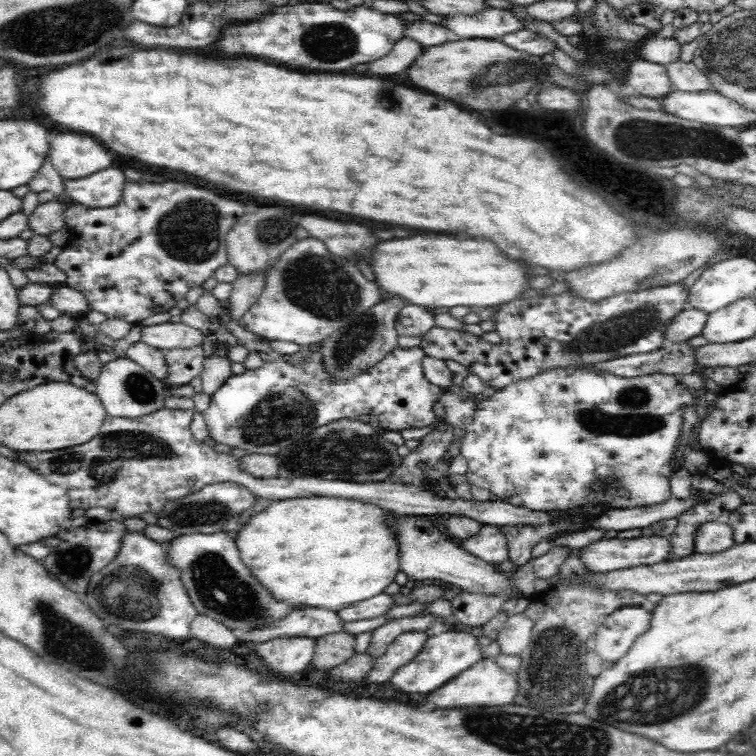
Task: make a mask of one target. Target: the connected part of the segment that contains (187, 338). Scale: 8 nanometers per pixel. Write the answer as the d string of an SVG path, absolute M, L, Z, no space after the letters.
M172 321L145 326L141 331L141 341L161 351L200 347L204 337L200 330Z

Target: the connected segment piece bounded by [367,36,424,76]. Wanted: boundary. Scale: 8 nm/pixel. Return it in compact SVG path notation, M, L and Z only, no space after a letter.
M404 36L395 42L393 49L386 56L367 63L367 70L374 76L405 72L408 65L424 50L415 40Z

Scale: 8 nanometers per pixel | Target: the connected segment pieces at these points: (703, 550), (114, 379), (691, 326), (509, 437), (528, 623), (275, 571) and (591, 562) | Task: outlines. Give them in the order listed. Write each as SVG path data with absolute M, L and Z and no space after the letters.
M724 519L701 523L694 534L695 552L698 554L718 554L735 543L732 527Z
M118 357L104 363L95 383L95 394L104 405L106 414L125 419L138 418L164 409L165 397L169 390L169 386L163 380L158 379L150 371L144 370L144 367L136 364L128 357Z
M687 306L665 326L663 330L664 342L683 342L700 335L707 318L707 312Z
M592 364L588 368L556 366L532 378L510 382L480 404L472 398L462 400L450 388L443 389L439 402L454 429L454 440L455 436L466 436L460 452L466 458L469 483L488 490L500 501L535 511L564 511L600 502L612 509L652 506L671 496L670 460L682 428L680 406L696 404L694 394L683 388L679 376L654 373L620 378L595 370Z
M524 613L508 617L504 628L500 630L497 637L501 653L508 654L508 656L519 655L530 644L534 621L532 618L526 617Z
M317 495L310 498L292 498L271 501L263 511L250 517L242 528L237 530L238 535L235 538L236 546L239 547L240 558L244 558L244 566L252 570L259 582L264 582L280 602L292 602L294 607L311 607L324 609L326 611L338 611L348 606L353 606L356 602L362 602L367 598L372 598L383 592L384 588L392 584L394 577L400 571L399 559L399 541L398 534L395 534L394 522L399 517L395 511L384 510L382 506L376 506L372 502L360 502L354 498L332 498L331 495Z
M656 534L633 539L600 539L579 548L579 559L588 570L608 572L632 566L650 566L671 557L671 542Z

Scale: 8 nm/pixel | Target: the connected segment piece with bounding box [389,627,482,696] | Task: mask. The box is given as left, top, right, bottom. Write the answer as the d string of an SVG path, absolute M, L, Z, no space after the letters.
M440 629L432 638L428 637L422 645L420 652L412 657L403 667L394 672L389 682L402 694L424 694L427 695L440 686L447 685L456 676L462 674L472 664L478 662L482 656L482 650L472 634L466 632L455 632L451 629Z

